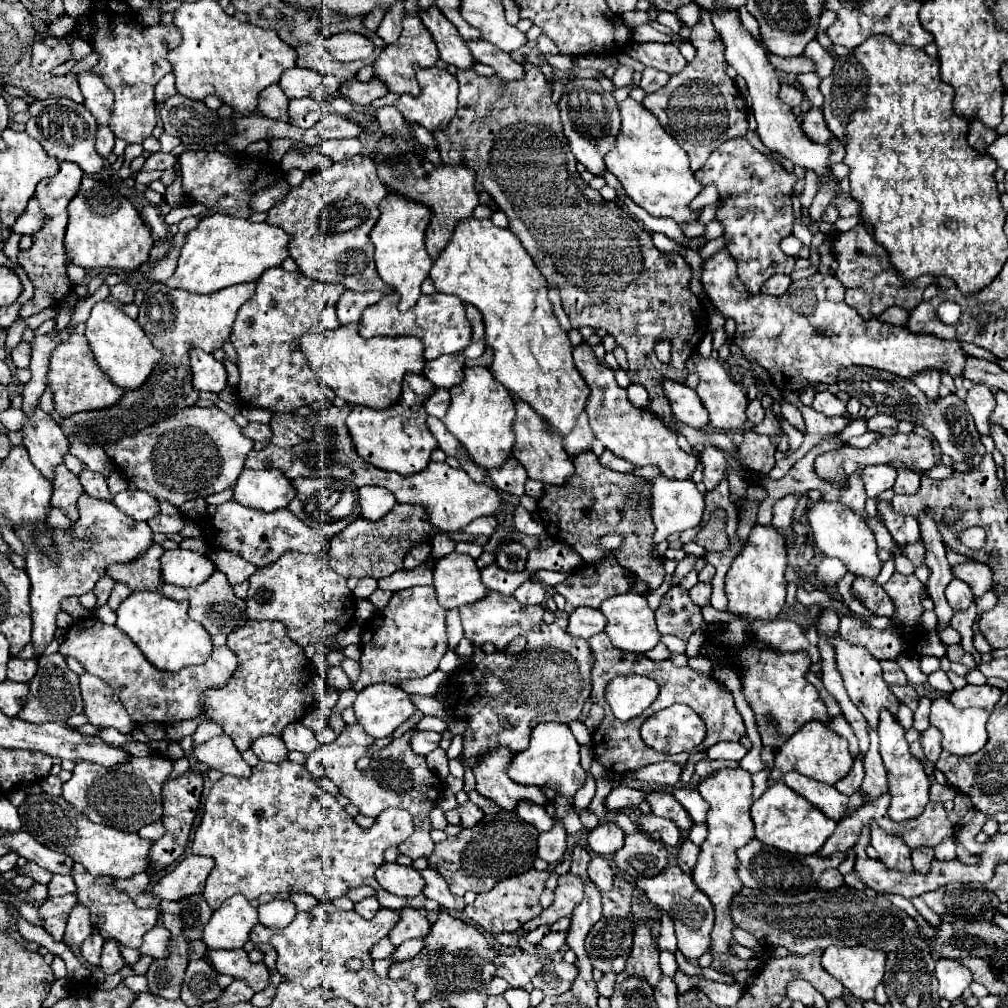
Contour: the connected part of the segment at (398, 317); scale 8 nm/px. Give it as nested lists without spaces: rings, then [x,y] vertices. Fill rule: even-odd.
[[[386,294],[378,304],[372,304],[364,310],[360,318],[360,336],[374,338],[374,336],[418,336],[424,342],[424,358],[434,360],[442,354],[454,354],[468,346],[472,340],[472,326],[466,318],[466,308],[456,296],[448,294],[422,294],[416,306],[408,312],[398,310],[398,294]]]

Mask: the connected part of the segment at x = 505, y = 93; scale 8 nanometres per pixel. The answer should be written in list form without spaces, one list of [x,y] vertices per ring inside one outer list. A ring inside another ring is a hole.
[[[528,66],[526,78],[516,82],[500,82],[496,76],[484,78],[474,70],[460,70],[456,78],[460,82],[458,112],[446,130],[436,132],[442,160],[452,166],[468,166],[476,170],[484,190],[508,216],[508,228],[520,238],[522,246],[532,256],[548,284],[558,286],[562,308],[568,314],[572,328],[592,326],[608,330],[616,344],[628,354],[630,380],[648,390],[648,410],[660,420],[670,422],[668,418],[672,418],[672,408],[664,394],[662,382],[666,378],[686,384],[686,360],[698,348],[708,330],[708,312],[688,288],[692,278],[688,264],[680,254],[660,252],[648,230],[644,230],[616,202],[606,202],[598,190],[592,190],[582,180],[582,176],[576,172],[576,158],[562,132],[560,108],[556,102],[552,102],[552,90],[548,88],[548,82],[538,66]],[[664,338],[672,344],[672,376],[654,354],[654,344]]]

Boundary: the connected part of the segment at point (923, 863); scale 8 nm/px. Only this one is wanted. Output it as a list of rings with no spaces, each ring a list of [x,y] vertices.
[[[916,848],[916,850],[912,850],[912,862],[914,862],[916,870],[928,872],[932,860],[934,860],[934,850],[932,848]]]

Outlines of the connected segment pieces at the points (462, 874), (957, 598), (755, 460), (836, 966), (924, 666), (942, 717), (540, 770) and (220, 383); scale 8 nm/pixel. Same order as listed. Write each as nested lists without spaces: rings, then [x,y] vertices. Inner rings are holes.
[[[502,810],[496,816],[484,816],[484,820],[474,828],[466,828],[462,834],[436,844],[428,862],[432,870],[446,878],[456,896],[464,896],[468,890],[480,894],[488,892],[496,882],[508,876],[528,872],[536,860],[536,840],[538,830],[534,826],[522,822],[514,812]]]
[[[954,578],[946,588],[946,600],[948,600],[948,604],[952,606],[954,612],[964,612],[964,610],[970,608],[974,594],[972,594],[972,590],[966,582]]]
[[[744,428],[744,442],[738,446],[738,452],[740,462],[758,474],[768,474],[774,468],[776,446],[770,442],[768,436]]]
[[[830,946],[822,954],[824,970],[858,1000],[874,998],[874,990],[884,976],[884,960],[886,954],[882,950],[870,950],[866,946]]]
[[[922,656],[920,658],[920,670],[928,676],[932,672],[936,672],[940,668],[940,660],[938,658],[932,658],[932,656]]]
[[[938,696],[932,700],[930,724],[942,732],[942,748],[968,756],[978,752],[986,740],[986,722],[990,712],[980,708],[956,708],[948,702],[946,696]]]
[[[542,722],[532,730],[530,746],[524,752],[518,752],[508,768],[508,776],[524,786],[540,786],[540,788],[552,788],[558,792],[558,798],[554,800],[556,806],[554,818],[558,822],[564,822],[564,828],[568,830],[568,836],[576,834],[582,828],[582,822],[574,808],[570,806],[570,798],[584,786],[586,770],[580,766],[580,744],[576,742],[574,734],[570,732],[568,724],[556,724],[556,722]]]
[[[192,348],[190,350],[190,370],[192,370],[192,386],[198,392],[222,392],[226,384],[226,368],[222,362],[214,360],[212,354]]]

